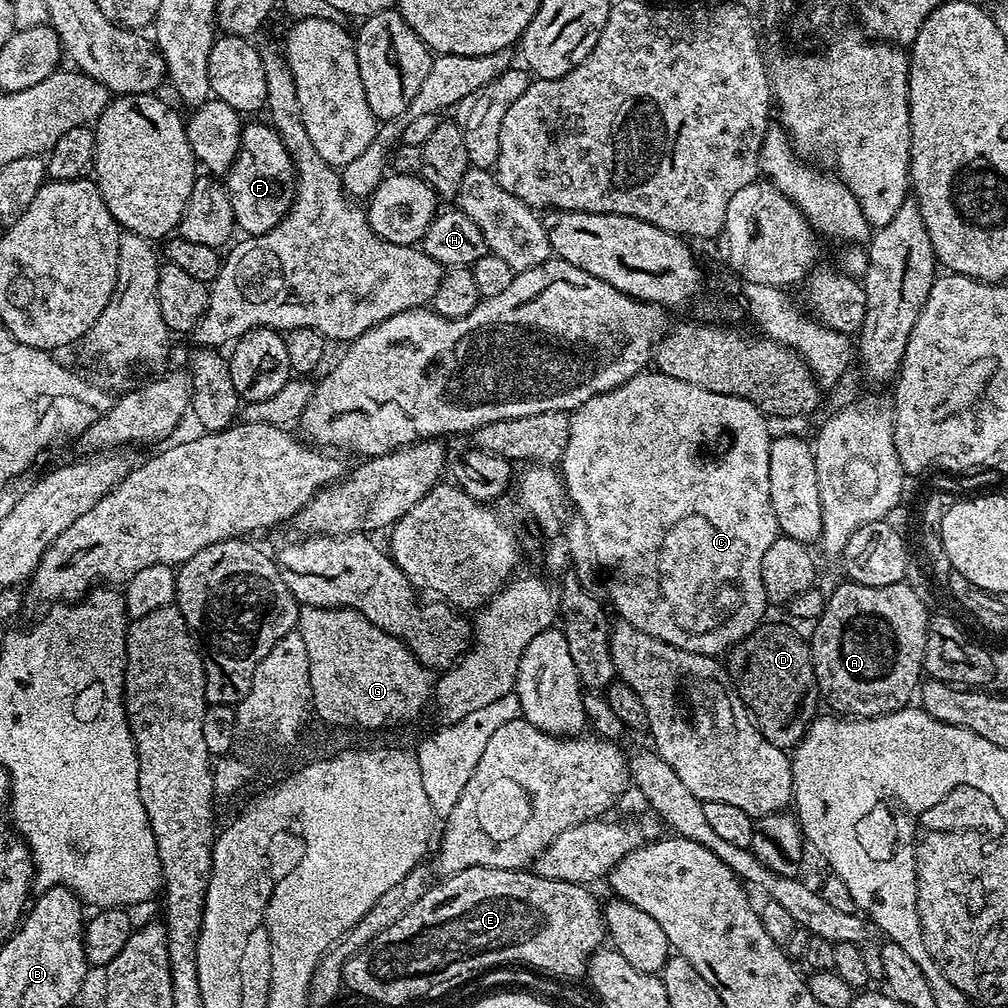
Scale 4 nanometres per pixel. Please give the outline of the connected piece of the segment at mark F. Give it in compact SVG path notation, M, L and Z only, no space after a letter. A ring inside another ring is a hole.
M271 123L248 124L240 129L240 149L226 173L226 189L235 227L249 236L266 234L288 213L296 196L296 171L286 146Z

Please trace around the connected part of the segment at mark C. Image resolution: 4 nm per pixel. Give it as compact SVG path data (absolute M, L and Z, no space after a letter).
M645 370L637 374L634 378L630 378L622 386L618 386L609 392L598 394L594 398L590 398L590 402L586 402L581 408L576 409L570 416L570 442L566 442L566 450L564 456L560 459L558 465L559 471L562 473L564 481L564 490L569 501L576 503L575 511L582 518L586 518L586 527L590 530L590 546L594 546L594 558L596 559L596 567L602 573L602 584L608 587L608 596L612 599L611 607L616 607L615 615L619 619L624 620L630 626L634 626L638 630L642 630L642 634L650 634L654 638L658 638L662 642L670 642L670 646L678 646L682 650L690 650L698 654L706 654L707 656L716 656L724 654L731 649L733 644L740 640L745 640L751 632L762 622L762 616L758 613L766 608L766 597L764 595L764 587L762 586L762 558L766 555L766 550L770 550L770 542L774 542L777 536L781 535L778 522L774 518L774 510L770 502L770 446L772 445L773 433L768 433L768 424L765 413L758 411L750 402L746 402L746 398L738 398L730 394L714 394L714 390L702 390L702 386L690 386L690 382L678 382L678 378L670 378L666 374L655 370Z

